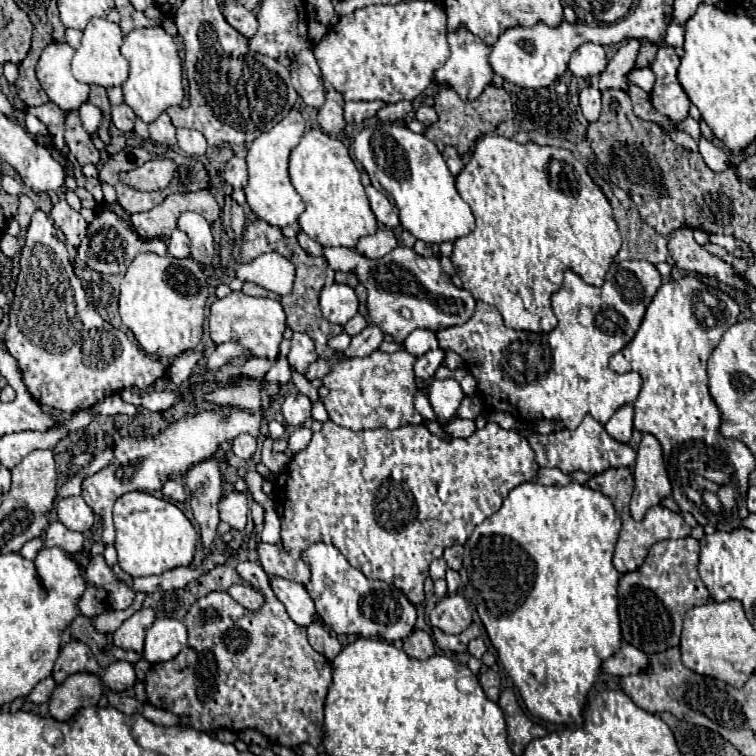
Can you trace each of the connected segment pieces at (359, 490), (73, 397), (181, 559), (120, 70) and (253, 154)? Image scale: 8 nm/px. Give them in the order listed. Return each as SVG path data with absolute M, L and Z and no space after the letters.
M332 420L324 422L322 430L320 432L314 432L310 444L300 450L298 454L292 456L288 468L274 480L274 508L280 516L280 544L266 544L266 542L260 542L258 544L258 562L260 566L266 570L266 574L272 578L272 576L280 576L280 578L286 578L286 580L292 580L292 582L300 582L300 584L308 584L310 580L310 568L308 564L302 560L302 552L310 546L310 544L316 544L316 542L324 542L324 544L332 544L336 546L342 556L354 566L358 568L366 578L370 580L384 580L388 584L394 584L398 590L404 592L404 596L414 604L414 606L420 606L424 602L424 580L428 576L428 566L434 558L440 558L444 548L448 544L464 544L468 540L468 532L472 534L472 530L484 522L484 518L492 516L502 500L506 498L506 494L510 492L512 484L522 484L522 482L530 482L530 480L536 480L536 472L540 470L540 466L536 464L534 460L534 452L528 444L528 440L518 434L518 432L512 432L512 430L504 430L500 428L498 424L494 422L488 422L482 430L476 430L470 438L440 438L440 436L434 436L428 432L428 428L424 424L406 424L406 426L400 426L396 430L386 430L386 428L376 428L376 430L360 430L360 432L354 432L354 430L348 430L348 428L342 428L338 424L334 424Z
M34 210L28 226L26 244L20 256L18 284L10 310L10 326L4 336L4 344L8 352L18 360L22 380L32 398L42 406L50 406L66 414L90 408L102 398L112 396L124 388L144 390L164 376L164 366L160 364L160 360L146 356L138 348L138 344L128 338L128 334L102 320L102 316L94 308L88 308L86 292L72 270L66 246L58 240L58 232L54 228L52 218L42 210Z
M140 490L128 492L114 504L114 526L118 564L132 578L168 572L178 566L190 566L194 558L198 532L184 512L168 500L158 500L152 494Z
M92 18L84 30L82 44L72 60L72 72L76 80L84 84L98 84L104 88L122 86L124 80L128 78L128 62L120 54L120 44L122 44L122 32L118 24L108 22L104 18Z
M290 110L290 114L284 120L280 120L270 132L260 134L248 146L246 164L248 164L250 178L244 188L248 206L252 208L252 212L258 218L262 218L268 224L278 226L278 228L296 224L298 216L304 212L304 202L288 178L288 156L290 156L292 148L300 142L302 134L304 134L304 118L298 110Z

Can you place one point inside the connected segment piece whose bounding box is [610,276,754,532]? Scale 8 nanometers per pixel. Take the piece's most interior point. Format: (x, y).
(685, 322)

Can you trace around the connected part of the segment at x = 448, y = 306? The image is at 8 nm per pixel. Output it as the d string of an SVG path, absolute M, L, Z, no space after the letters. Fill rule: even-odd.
M396 246L380 260L360 256L352 248L324 248L324 258L334 272L356 272L358 282L368 290L368 316L384 334L402 344L416 328L432 332L460 326L468 322L474 312L476 300L464 288L456 288L448 274L444 274L436 256L418 256L412 248Z

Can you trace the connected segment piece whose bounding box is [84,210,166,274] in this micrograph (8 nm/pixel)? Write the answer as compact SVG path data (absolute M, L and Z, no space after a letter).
M104 210L96 216L96 220L88 226L88 252L84 254L84 262L88 268L100 272L100 274L124 274L130 266L132 258L142 252L154 252L158 256L166 254L166 242L160 238L142 240L128 222L118 218L114 212Z

